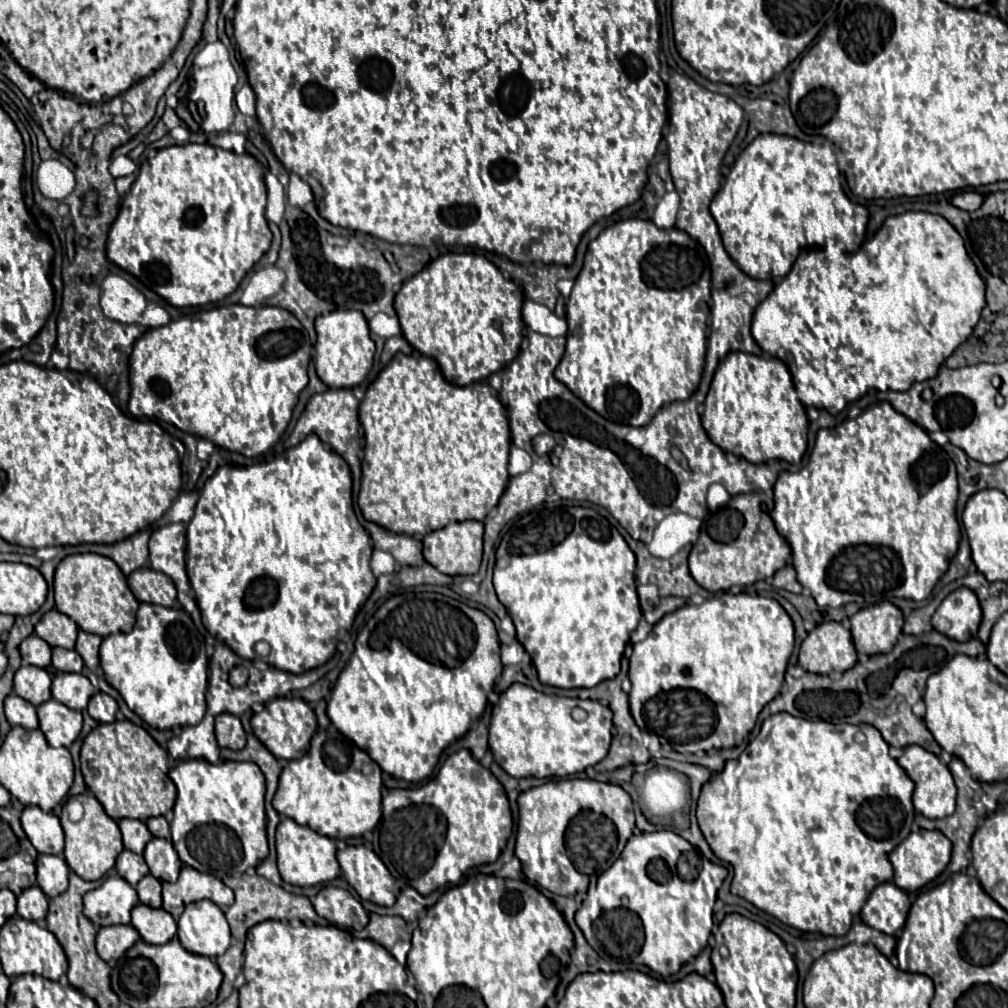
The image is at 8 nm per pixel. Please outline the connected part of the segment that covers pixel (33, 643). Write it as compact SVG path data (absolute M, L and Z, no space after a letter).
M29 635L19 645L19 651L23 657L23 665L37 665L43 669L51 665L51 647L39 635Z

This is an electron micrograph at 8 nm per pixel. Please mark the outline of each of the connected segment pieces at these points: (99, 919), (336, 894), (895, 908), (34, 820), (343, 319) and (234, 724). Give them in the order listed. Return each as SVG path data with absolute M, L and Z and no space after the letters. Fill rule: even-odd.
M119 875L107 877L97 889L83 897L83 913L99 925L127 925L131 909L139 903L137 891Z
M323 887L317 893L313 907L319 917L343 929L361 931L369 923L369 915L361 907L361 903L347 889L341 887Z
M881 883L863 905L861 919L877 931L895 935L903 927L909 907L911 903L905 891L895 887L895 883Z
M29 805L23 809L21 825L23 825L23 831L27 833L29 841L35 845L35 849L39 853L63 855L65 833L61 829L57 815L47 813L41 807Z
M331 311L315 319L317 343L315 343L315 367L319 379L327 387L355 387L359 385L373 365L375 343L369 335L367 319L361 311Z
M221 713L215 717L215 735L219 747L239 751L245 747L245 731L239 717L231 713Z

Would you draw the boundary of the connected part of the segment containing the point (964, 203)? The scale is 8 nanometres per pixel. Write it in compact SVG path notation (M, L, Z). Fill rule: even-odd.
M959 193L951 199L951 203L955 203L955 207L965 209L965 211L975 211L979 207L979 203L983 203L983 197L977 193Z

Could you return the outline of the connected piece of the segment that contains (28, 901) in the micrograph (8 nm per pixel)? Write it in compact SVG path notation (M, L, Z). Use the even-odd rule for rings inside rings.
M29 887L17 897L17 913L29 921L41 921L47 915L47 895L39 887Z

